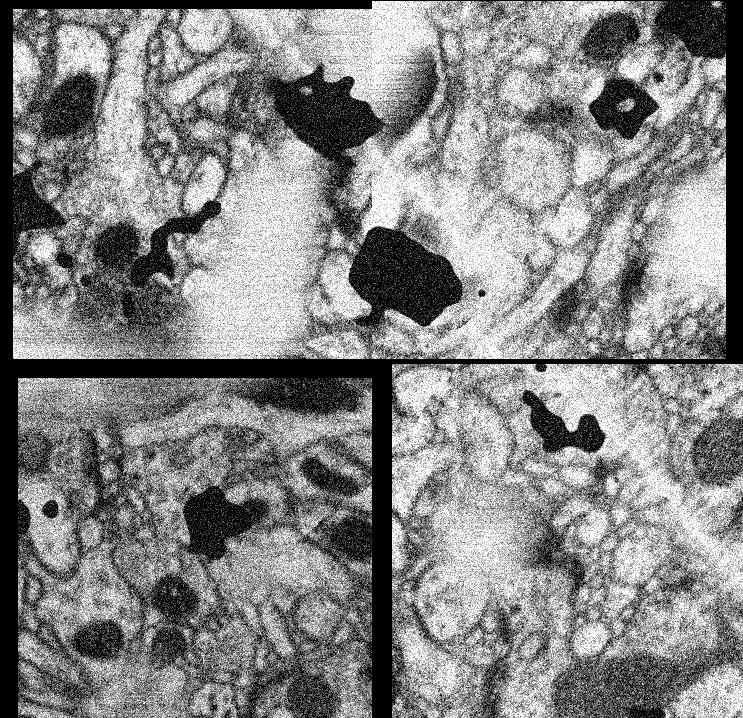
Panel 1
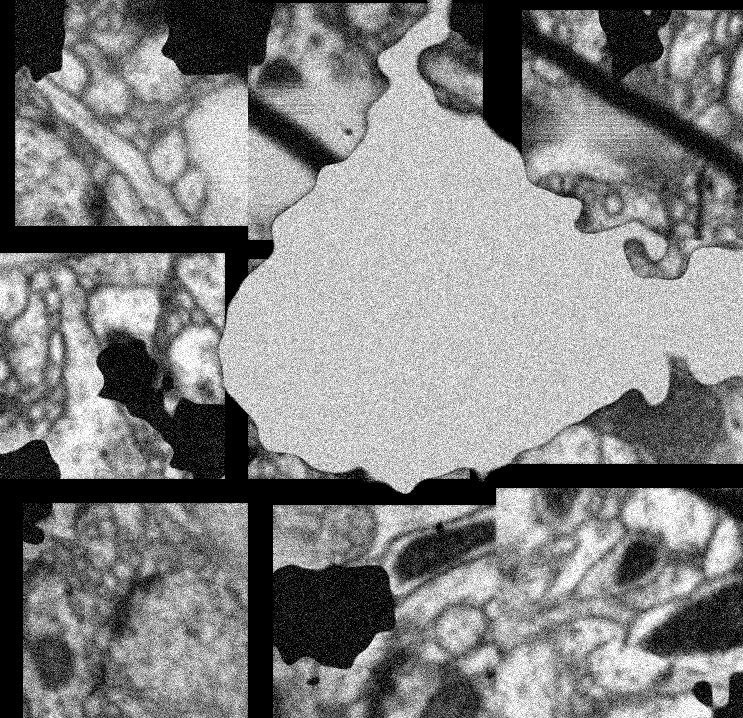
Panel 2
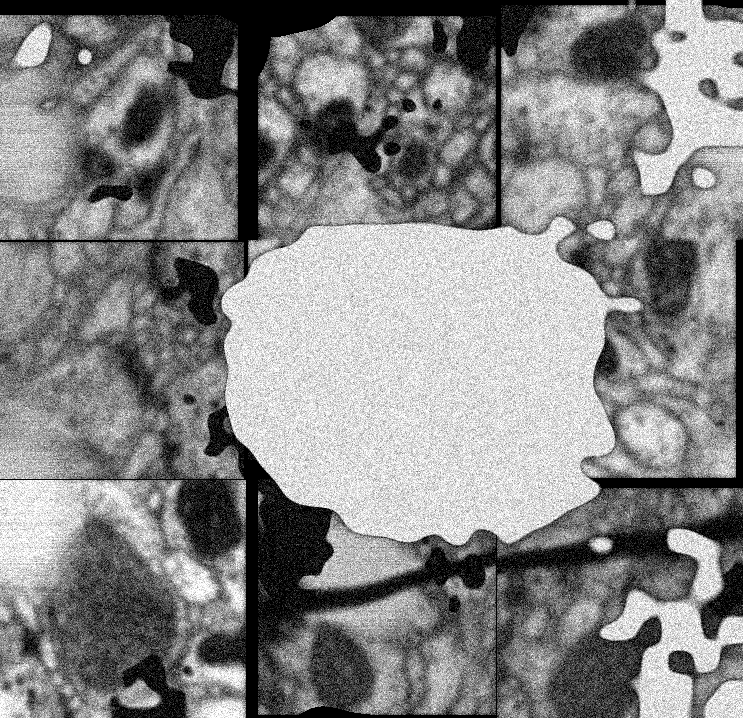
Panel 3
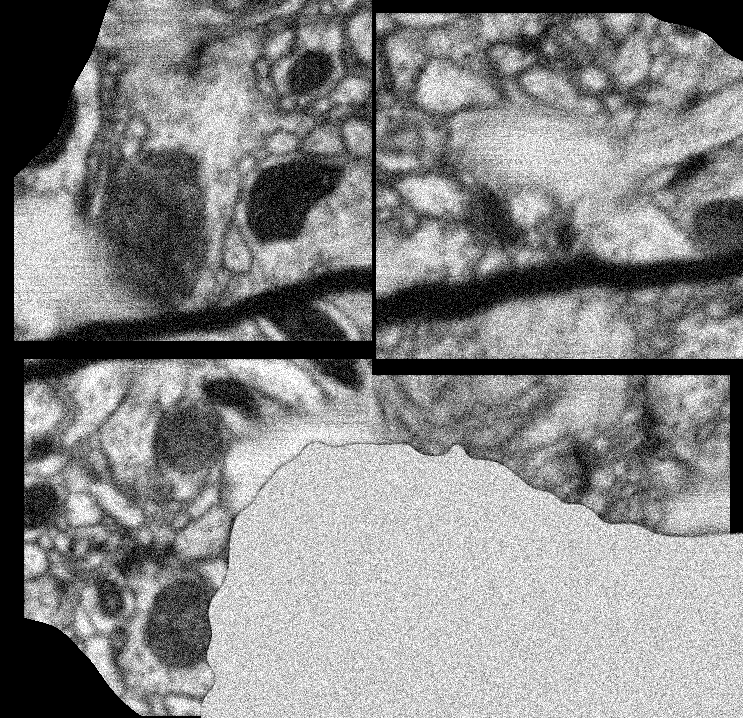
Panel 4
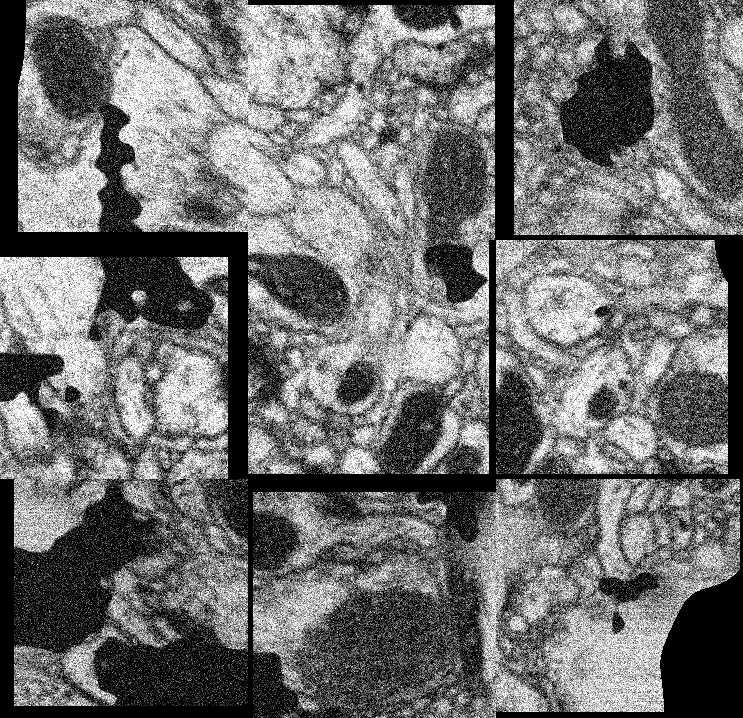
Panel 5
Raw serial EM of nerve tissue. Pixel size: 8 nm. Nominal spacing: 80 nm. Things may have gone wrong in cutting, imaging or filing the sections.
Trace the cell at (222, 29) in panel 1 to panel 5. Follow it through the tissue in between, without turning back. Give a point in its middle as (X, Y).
(89, 498)

